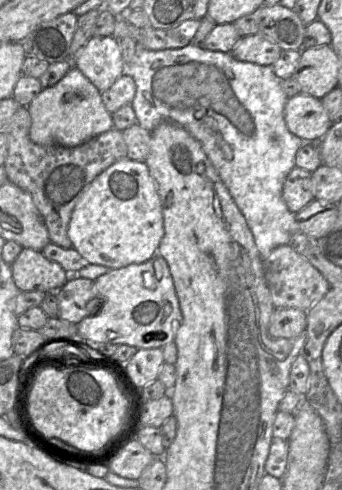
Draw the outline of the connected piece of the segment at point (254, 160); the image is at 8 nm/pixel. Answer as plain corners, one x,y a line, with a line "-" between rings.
191,43
165,50
140,47
132,63
124,62
124,74
135,81
136,93
131,106
142,128
152,132
161,122
172,122
183,127
201,144
244,216
261,257
264,259
276,247
287,245
298,227
295,214
283,200
282,190
287,175
296,166
296,153
304,141
286,125
284,108
289,97
272,66
240,61
232,52
207,50

